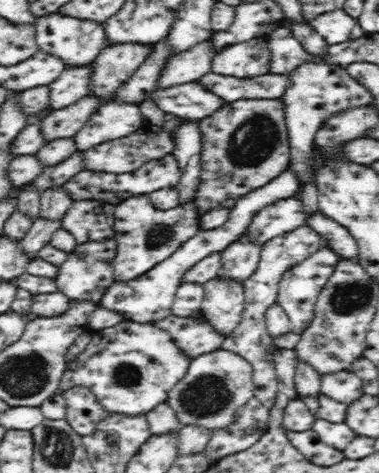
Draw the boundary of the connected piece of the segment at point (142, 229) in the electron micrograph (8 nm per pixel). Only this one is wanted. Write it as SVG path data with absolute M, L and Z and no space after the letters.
M149 194L129 197L114 208L114 232L117 240L116 257L112 264L114 279L130 281L138 275L145 274L154 266L170 257L182 244L200 233L200 215L192 201L169 210L154 207Z

